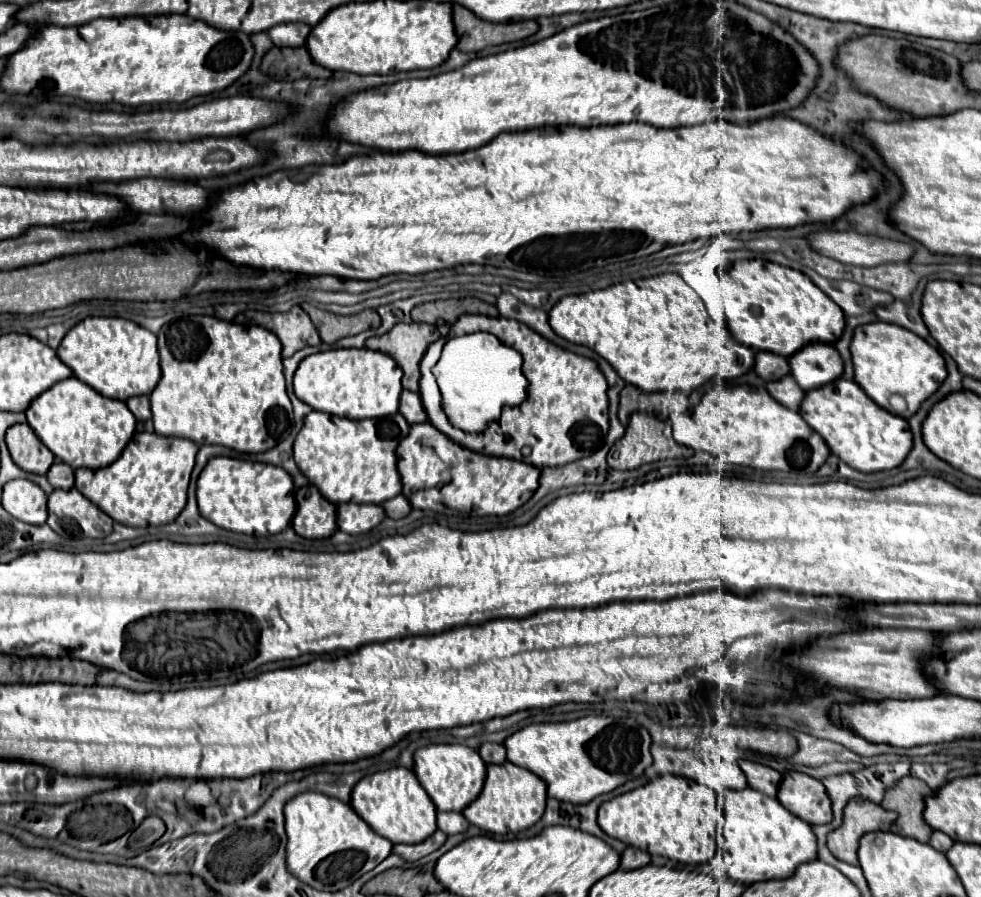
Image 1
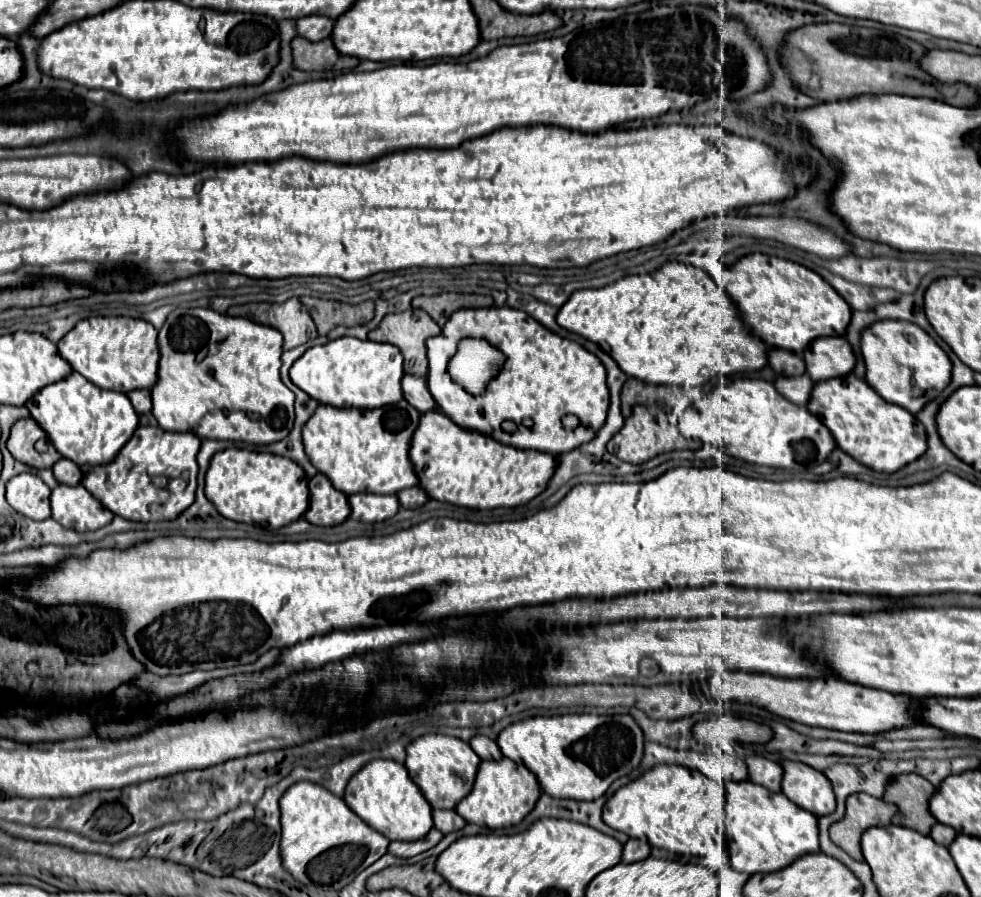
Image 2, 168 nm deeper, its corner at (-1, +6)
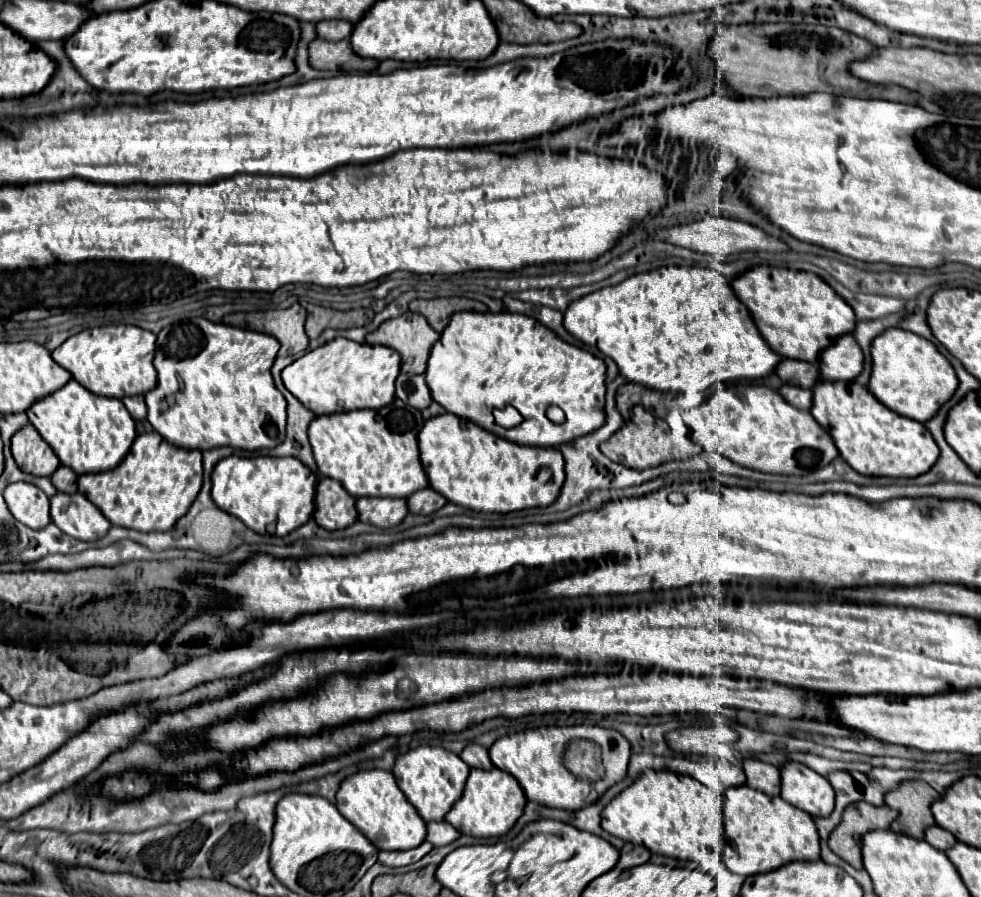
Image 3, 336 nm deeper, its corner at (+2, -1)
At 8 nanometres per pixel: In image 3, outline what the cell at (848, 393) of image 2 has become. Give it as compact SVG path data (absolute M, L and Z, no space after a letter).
M819 380L813 386L811 414L825 430L831 432L831 438L845 462L865 476L913 478L927 472L939 456L933 436L921 422L889 410L857 382Z

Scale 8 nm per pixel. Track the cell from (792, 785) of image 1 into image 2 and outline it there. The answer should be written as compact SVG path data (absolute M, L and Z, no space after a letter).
M782 761L784 769L782 793L796 805L812 811L816 817L828 815L836 809L834 791L824 773L798 761Z

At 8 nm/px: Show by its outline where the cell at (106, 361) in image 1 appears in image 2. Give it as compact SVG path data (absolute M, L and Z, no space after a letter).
M90 317L80 321L70 333L66 333L60 343L60 355L86 377L90 383L100 385L100 389L114 389L128 393L134 389L146 389L156 383L158 377L158 331L144 319L132 317Z

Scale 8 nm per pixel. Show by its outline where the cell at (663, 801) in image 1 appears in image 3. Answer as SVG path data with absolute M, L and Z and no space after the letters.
M647 770L617 794L605 806L601 826L625 842L641 844L655 854L679 860L699 860L703 852L721 852L725 846L723 798L695 778L667 770Z

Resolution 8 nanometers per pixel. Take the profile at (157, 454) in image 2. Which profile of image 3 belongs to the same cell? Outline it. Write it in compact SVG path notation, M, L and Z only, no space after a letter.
M141 434L133 442L129 454L119 466L107 472L81 474L79 492L89 498L113 526L133 528L139 532L171 530L175 522L187 514L189 506L201 490L201 452L173 446L161 434Z

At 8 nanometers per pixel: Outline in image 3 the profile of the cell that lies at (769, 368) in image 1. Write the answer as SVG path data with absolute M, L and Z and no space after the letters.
M783 358L777 364L777 376L781 378L783 384L793 384L801 388L813 388L815 382L819 380L815 364L803 360L789 360L789 358Z

